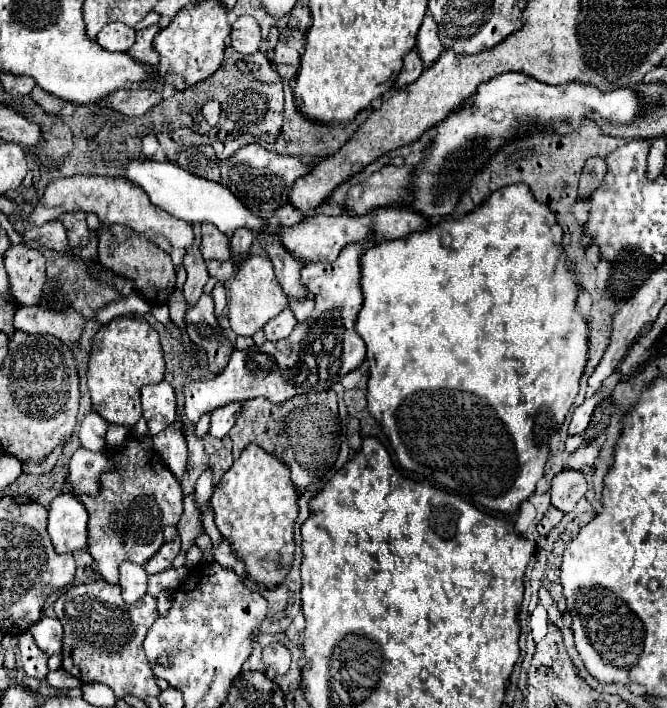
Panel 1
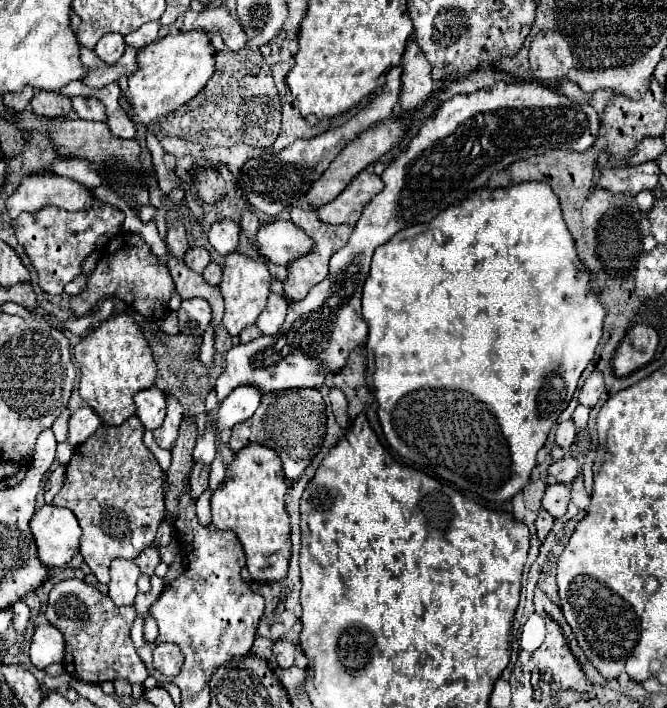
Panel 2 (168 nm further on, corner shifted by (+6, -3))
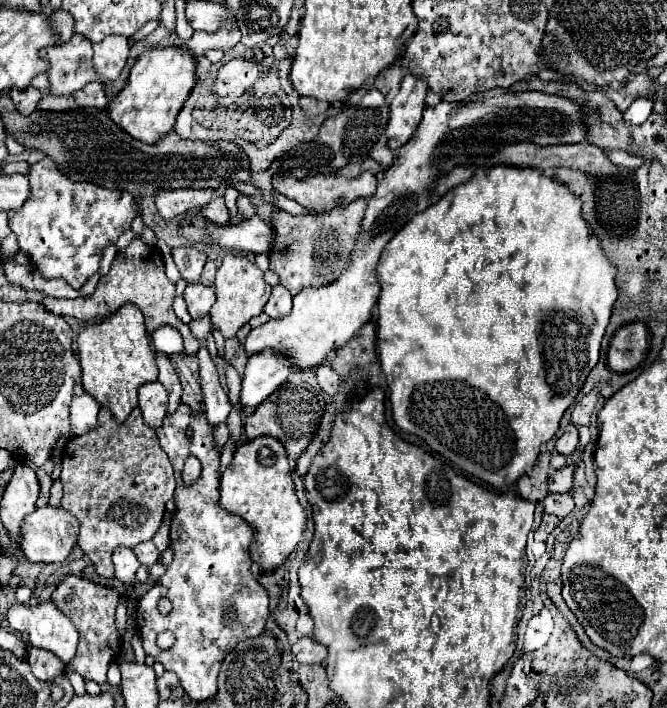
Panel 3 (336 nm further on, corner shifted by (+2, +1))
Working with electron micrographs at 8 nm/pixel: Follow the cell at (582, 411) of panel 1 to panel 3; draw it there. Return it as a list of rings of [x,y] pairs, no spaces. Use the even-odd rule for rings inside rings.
[[[569,424],[567,428],[565,428],[565,432],[559,436],[559,440],[557,440],[557,444],[555,444],[555,450],[557,452],[561,452],[561,454],[571,454],[575,448],[577,448],[577,426],[573,426],[573,424]]]

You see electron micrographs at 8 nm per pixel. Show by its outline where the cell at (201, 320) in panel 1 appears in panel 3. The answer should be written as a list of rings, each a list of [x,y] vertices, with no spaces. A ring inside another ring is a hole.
[[[189,284],[183,292],[183,298],[187,302],[187,310],[193,320],[203,318],[211,312],[211,306],[215,304],[215,292],[213,288],[207,288],[205,284]]]

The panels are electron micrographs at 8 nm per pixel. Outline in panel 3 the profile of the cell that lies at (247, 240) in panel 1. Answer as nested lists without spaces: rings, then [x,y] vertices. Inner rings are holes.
[[[215,198],[211,200],[205,208],[203,208],[203,216],[209,220],[209,222],[215,222],[215,224],[229,224],[229,210],[223,202],[223,198]]]

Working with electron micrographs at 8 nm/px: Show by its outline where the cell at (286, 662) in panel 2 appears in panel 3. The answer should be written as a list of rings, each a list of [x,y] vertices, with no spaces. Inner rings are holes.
[[[299,638],[291,646],[291,652],[297,658],[297,662],[301,662],[301,664],[321,664],[327,654],[325,646],[317,644],[313,638]]]

